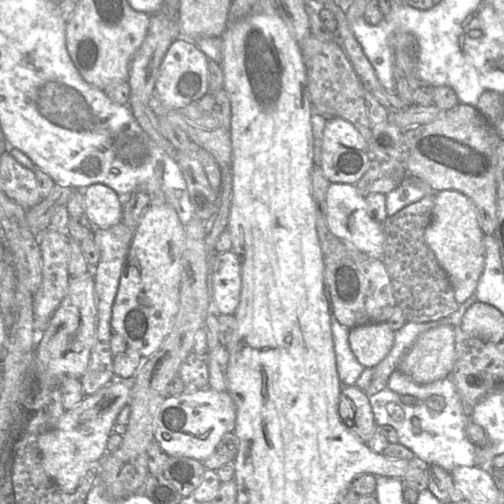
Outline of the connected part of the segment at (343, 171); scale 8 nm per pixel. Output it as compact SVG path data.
M340 117L327 118L323 135L321 168L331 183L355 185L368 170L371 161L369 143L352 123Z

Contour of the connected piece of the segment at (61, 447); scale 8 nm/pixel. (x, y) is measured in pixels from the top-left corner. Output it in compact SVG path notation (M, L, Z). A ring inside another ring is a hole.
M110 383L94 395L85 396L72 410L65 411L55 427L40 436L38 449L43 468L61 491L73 493L90 464L102 460L115 420L130 399L131 383Z

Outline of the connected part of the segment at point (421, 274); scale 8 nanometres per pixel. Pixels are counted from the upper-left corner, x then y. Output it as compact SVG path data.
M436 193L427 195L388 217L383 224L385 236L383 262L391 279L397 305L403 310L409 322L437 321L453 314L459 307L446 272L424 238L432 220L435 199Z

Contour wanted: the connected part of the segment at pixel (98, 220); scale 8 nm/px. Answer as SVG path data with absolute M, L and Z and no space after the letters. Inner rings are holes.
M92 184L83 190L84 213L94 227L108 229L122 220L120 195L104 184Z

